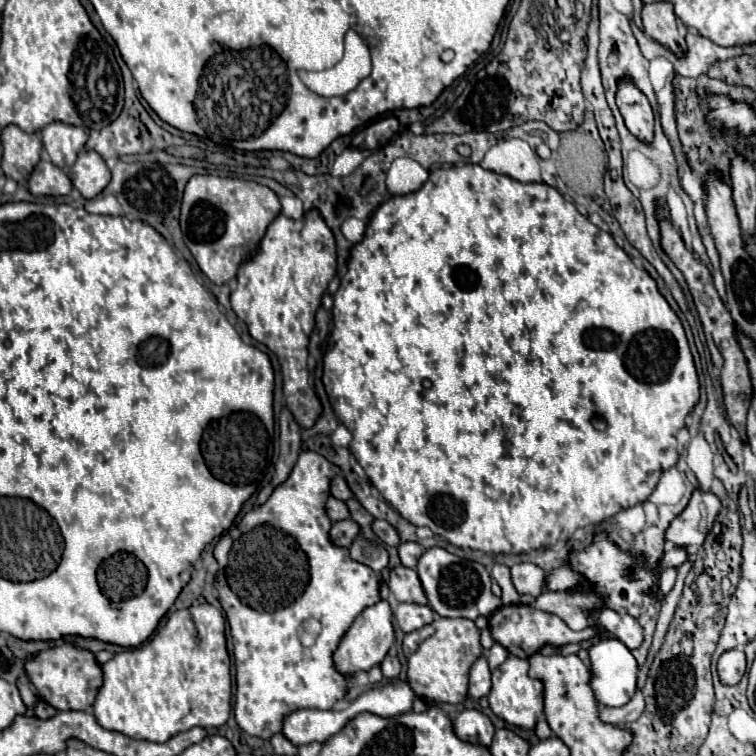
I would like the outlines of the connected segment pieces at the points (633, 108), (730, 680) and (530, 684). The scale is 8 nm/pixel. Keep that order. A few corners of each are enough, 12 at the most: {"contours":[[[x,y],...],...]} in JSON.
{"contours":[[[620,83],[616,103],[630,133],[650,141],[654,113],[642,91]],[[724,651],[718,659],[722,683],[736,685],[746,673],[746,655]],[[508,655],[492,671],[492,713],[534,729],[544,715],[544,685],[528,661]]]}

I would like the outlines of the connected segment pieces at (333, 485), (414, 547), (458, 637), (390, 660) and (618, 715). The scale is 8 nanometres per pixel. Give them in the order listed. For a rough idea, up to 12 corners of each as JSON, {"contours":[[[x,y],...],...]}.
{"contours":[[[342,475],[330,481],[330,495],[346,501],[352,497]],[[418,543],[398,545],[400,561],[406,567],[416,567],[424,553]],[[434,617],[404,635],[408,685],[426,703],[466,699],[484,655],[474,621]],[[388,655],[380,663],[386,679],[400,675],[398,657]],[[636,695],[622,707],[600,707],[604,723],[624,727],[644,711],[644,697]]]}

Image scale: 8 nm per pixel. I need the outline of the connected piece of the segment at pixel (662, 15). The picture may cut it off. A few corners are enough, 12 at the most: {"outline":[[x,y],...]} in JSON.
{"outline":[[646,3],[644,33],[678,57],[688,47],[670,3]]}

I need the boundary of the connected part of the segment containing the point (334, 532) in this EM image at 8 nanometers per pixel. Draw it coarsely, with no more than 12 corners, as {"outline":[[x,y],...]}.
{"outline":[[352,519],[336,521],[330,541],[348,547],[358,535]]}

